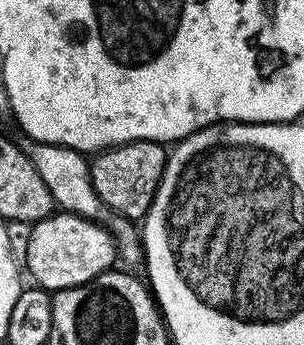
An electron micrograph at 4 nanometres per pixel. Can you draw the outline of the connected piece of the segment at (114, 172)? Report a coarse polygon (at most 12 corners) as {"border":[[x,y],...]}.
{"border":[[161,142],[97,151],[90,180],[107,211],[145,218],[162,179]]}

